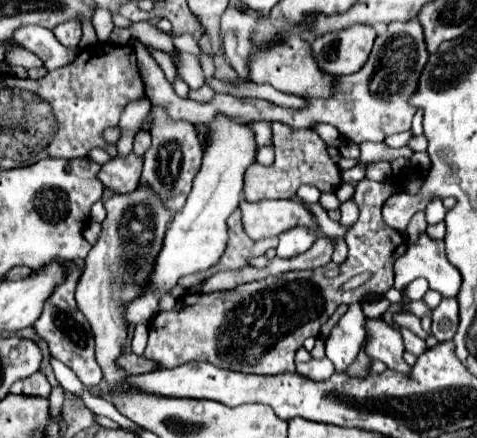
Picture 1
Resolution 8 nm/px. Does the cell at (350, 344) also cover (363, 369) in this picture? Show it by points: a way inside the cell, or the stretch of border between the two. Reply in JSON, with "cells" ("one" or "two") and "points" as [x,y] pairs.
{"cells":"two","points":[[345,373],[345,370],[357,359],[357,356],[361,351],[363,342],[365,341],[365,339],[367,339]]}

